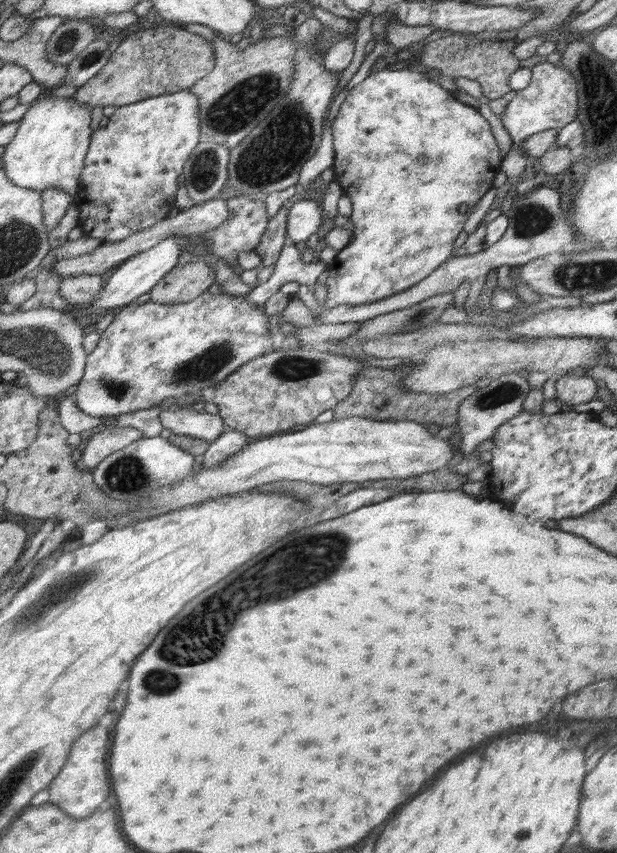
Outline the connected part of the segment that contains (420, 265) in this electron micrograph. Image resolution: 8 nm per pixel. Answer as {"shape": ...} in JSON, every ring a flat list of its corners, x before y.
{"shape":[[415,68,402,71,385,69,374,72,348,91,345,97,346,99,341,104,331,127,335,150,332,169,334,180,338,182,343,194,348,196,352,203,349,225,353,238,336,255,334,264,329,266,328,272,330,273,326,281,327,297,321,303,326,308,334,308,338,305,361,305,362,303,382,300,414,286,432,274,441,264,451,258,454,241,462,232,464,224,470,216,463,209,468,211,474,209,480,198,493,187,493,180,496,178,496,174,501,171,501,164,504,162,504,158,500,157,500,149,486,118,479,113,477,108,458,101,452,93,442,88,436,81,431,80,423,69]]}

